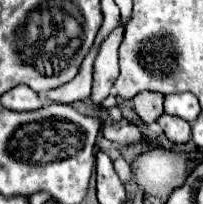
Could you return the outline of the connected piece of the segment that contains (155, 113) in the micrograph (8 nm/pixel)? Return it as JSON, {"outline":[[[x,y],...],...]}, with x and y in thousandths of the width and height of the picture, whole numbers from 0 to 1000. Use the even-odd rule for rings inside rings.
{"outline":[[[685,451],[655,480],[655,529],[714,608],[754,608],[803,559],[803,461],[793,451]]]}

